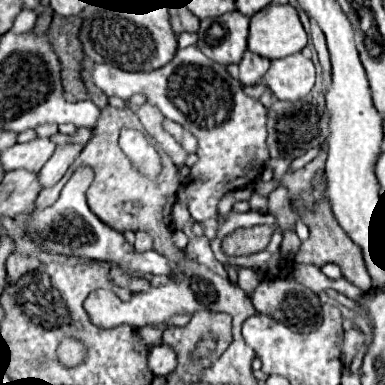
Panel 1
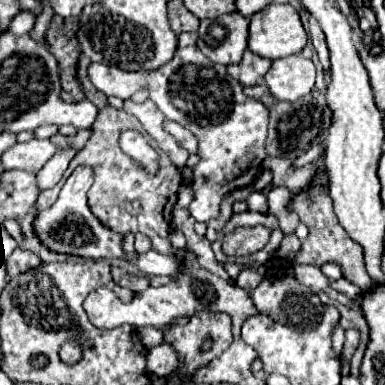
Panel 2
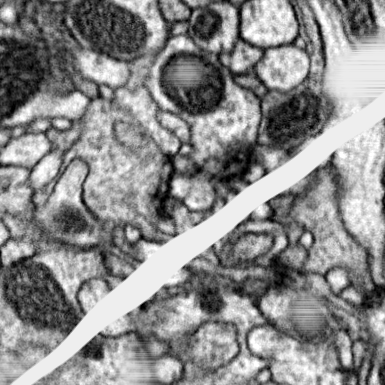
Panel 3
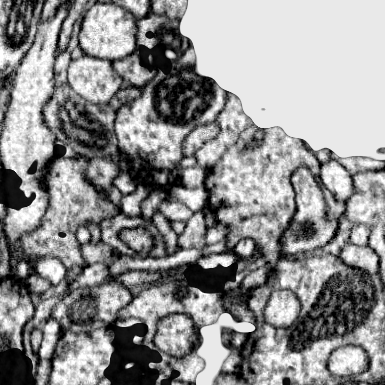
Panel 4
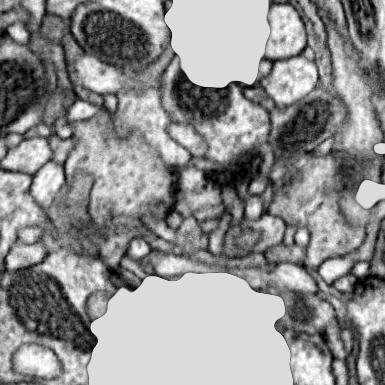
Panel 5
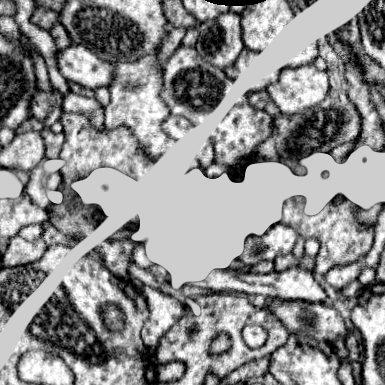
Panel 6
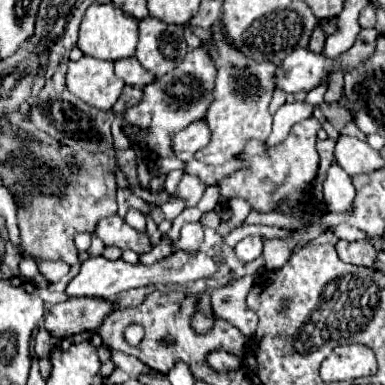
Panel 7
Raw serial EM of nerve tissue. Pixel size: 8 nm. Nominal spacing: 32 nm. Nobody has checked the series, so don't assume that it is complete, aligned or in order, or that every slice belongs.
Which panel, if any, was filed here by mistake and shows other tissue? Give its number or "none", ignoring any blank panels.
none

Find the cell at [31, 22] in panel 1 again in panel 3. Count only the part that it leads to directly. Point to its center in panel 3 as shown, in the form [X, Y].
[9, 12]

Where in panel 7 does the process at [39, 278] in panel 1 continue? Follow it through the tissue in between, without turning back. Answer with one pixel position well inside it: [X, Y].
[316, 302]

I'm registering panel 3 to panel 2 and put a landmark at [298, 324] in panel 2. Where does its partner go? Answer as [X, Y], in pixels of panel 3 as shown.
[306, 335]

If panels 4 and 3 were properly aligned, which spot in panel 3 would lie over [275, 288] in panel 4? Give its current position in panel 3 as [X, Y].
[101, 277]

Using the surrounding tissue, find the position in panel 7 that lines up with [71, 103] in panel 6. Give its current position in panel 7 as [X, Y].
[306, 110]

